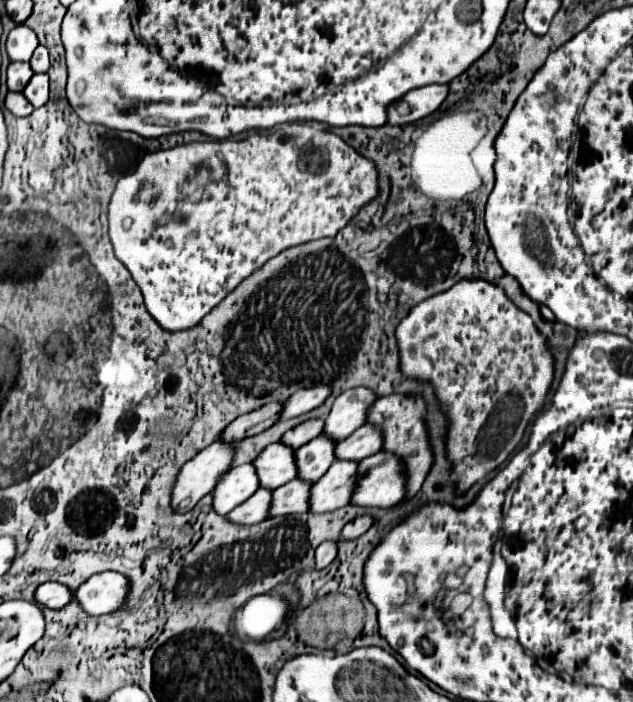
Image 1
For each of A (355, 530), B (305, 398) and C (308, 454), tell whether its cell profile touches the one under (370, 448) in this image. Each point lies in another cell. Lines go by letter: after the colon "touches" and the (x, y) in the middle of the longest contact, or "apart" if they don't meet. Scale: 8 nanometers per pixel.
A: apart
B: apart
C: touches (332, 451)

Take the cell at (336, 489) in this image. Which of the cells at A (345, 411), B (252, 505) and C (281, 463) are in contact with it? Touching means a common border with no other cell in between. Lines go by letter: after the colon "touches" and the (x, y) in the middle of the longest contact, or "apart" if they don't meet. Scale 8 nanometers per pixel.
A: apart
B: apart
C: apart

